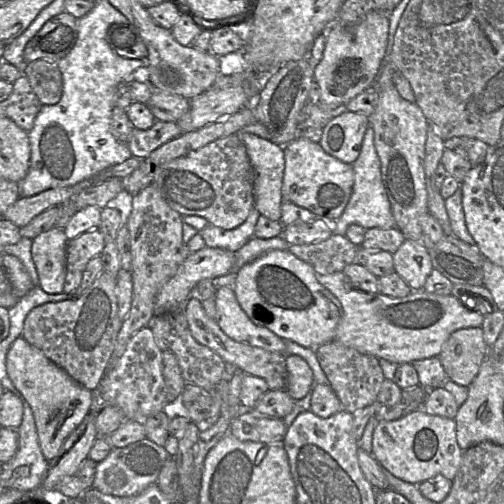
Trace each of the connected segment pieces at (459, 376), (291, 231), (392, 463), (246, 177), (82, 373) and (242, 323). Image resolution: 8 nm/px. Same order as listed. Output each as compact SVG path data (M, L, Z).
M482 327L453 332L443 344L438 358L449 380L468 387L488 354Z
M322 219L313 222L296 220L283 228L282 237L289 245L312 244L328 239L333 234L333 225Z
M417 409L393 421L379 421L372 438L372 456L395 477L415 485L442 475L453 480L460 467L463 450L456 440L455 419Z
M237 134L219 138L156 169L152 184L181 216L200 216L224 230L242 225L254 208L255 172Z
M102 272L78 298L46 303L30 311L24 322L22 337L49 360L64 369L77 383L95 392L109 369L122 322L119 317L116 278Z
M222 286L216 289L215 321L231 339L284 354L286 341L265 327L255 325L240 306L233 288Z

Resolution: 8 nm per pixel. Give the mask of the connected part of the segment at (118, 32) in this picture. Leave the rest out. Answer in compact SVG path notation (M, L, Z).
M129 22L111 24L106 32L109 47L128 59L147 59L147 47L137 29Z

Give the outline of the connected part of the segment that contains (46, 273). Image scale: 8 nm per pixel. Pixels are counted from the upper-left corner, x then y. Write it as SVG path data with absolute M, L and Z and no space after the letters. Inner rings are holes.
M57 227L32 240L31 254L39 276L39 287L48 294L63 293L67 242L64 230Z

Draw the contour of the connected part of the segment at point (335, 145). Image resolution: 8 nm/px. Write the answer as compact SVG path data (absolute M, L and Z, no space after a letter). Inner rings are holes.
M344 111L326 124L319 144L327 154L346 164L353 164L360 154L369 125L366 115Z

